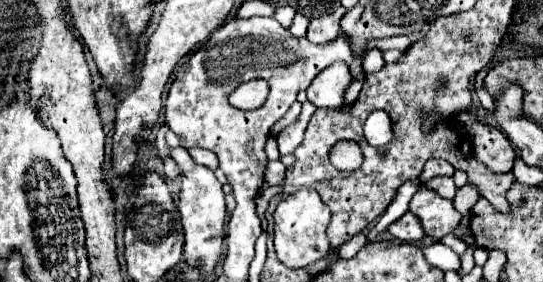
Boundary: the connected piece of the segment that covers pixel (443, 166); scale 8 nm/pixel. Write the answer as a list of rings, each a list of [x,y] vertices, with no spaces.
[[[430,159],[424,167],[424,173],[422,173],[422,181],[426,179],[432,179],[432,177],[438,177],[438,175],[446,175],[446,177],[452,177],[454,175],[454,167],[450,167],[450,163],[446,163],[444,159]]]

